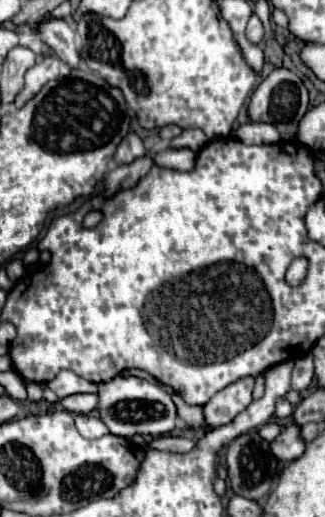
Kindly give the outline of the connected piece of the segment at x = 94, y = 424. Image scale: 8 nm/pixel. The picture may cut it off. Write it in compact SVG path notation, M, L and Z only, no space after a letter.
M75 415L75 427L87 439L97 439L109 433L105 423L101 423L101 419L95 415Z

